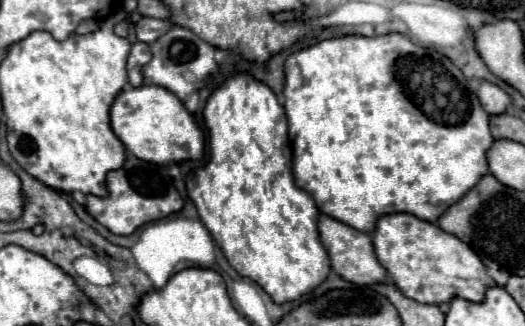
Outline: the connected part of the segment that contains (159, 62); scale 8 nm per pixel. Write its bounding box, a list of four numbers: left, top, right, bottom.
[142,26,218,100]

